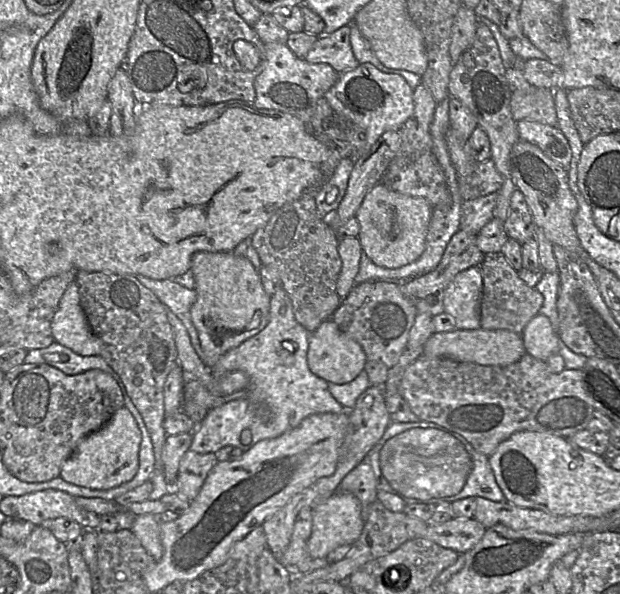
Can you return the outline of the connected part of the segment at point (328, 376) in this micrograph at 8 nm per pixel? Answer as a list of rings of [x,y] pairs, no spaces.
[[[330,319],[323,321],[308,339],[307,364],[309,370],[329,384],[345,384],[355,379],[363,370],[367,358],[362,347],[339,330]]]

